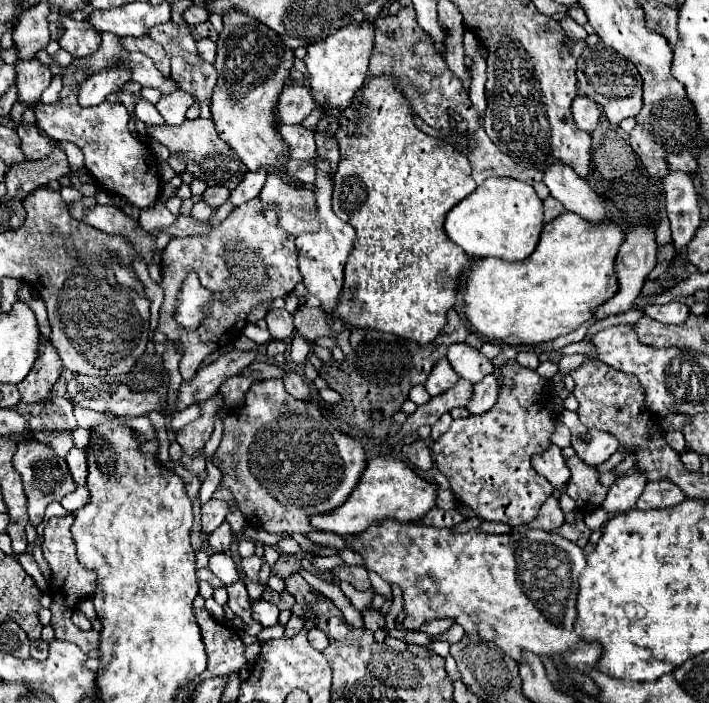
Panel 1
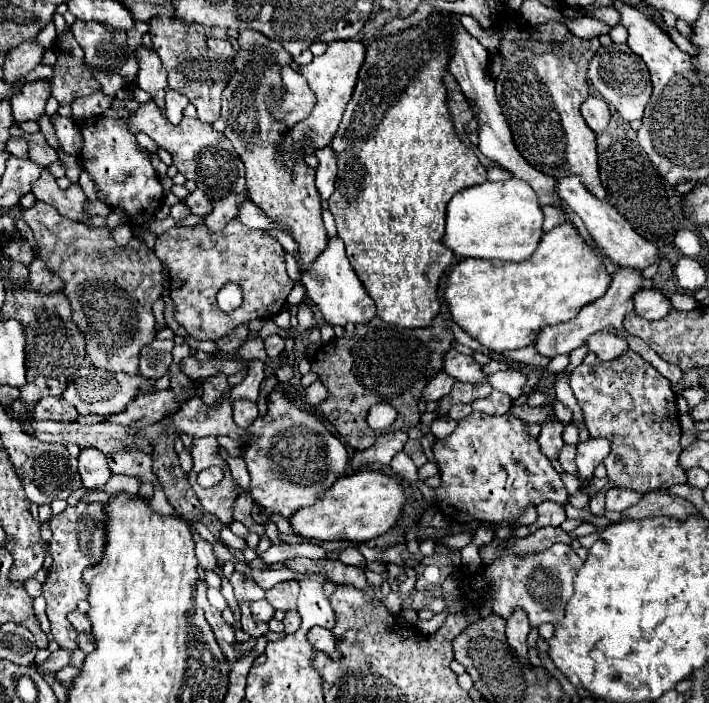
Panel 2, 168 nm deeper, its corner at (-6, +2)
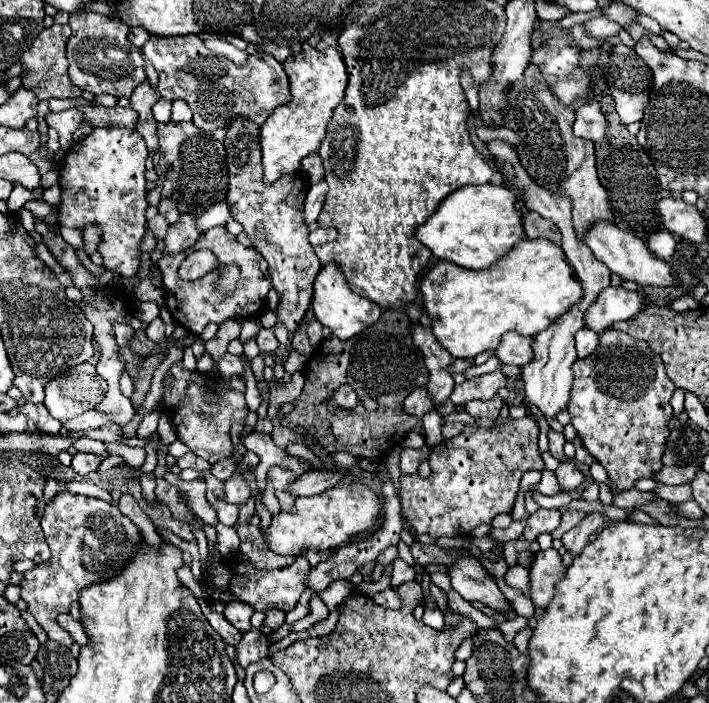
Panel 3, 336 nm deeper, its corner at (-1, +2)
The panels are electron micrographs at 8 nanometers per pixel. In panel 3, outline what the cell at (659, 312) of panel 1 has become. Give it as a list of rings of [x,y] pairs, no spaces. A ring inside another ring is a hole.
[[[607,287],[599,293],[597,301],[585,311],[585,327],[595,333],[603,333],[615,321],[627,321],[641,311],[643,297],[637,291],[627,291],[619,287]]]

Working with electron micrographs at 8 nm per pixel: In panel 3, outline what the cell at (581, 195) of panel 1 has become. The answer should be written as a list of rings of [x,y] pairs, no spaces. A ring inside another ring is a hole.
[[[601,221],[593,225],[585,235],[585,243],[593,251],[593,255],[611,269],[611,273],[619,275],[625,281],[635,281],[639,287],[677,287],[679,283],[671,265],[657,259],[639,237],[611,223]]]

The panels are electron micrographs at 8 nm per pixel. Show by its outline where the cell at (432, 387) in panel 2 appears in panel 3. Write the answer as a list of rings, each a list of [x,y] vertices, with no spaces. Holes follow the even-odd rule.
[[[419,387],[419,389],[411,391],[407,395],[407,399],[403,401],[403,411],[411,413],[415,417],[423,417],[431,409],[433,409],[433,405],[431,405],[431,401],[427,397],[427,389],[425,387]]]

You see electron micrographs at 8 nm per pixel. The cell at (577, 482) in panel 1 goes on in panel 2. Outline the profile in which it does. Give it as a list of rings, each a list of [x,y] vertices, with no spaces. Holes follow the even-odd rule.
[[[564,445],[562,451],[560,451],[558,461],[560,461],[562,469],[566,473],[570,473],[572,477],[576,477],[576,461],[574,459],[576,459],[576,445]]]

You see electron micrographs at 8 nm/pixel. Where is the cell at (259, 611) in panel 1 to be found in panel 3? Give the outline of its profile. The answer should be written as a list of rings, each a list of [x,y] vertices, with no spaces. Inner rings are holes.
[[[233,601],[233,603],[227,603],[225,611],[223,611],[223,617],[241,633],[245,633],[247,629],[251,629],[251,615],[253,615],[253,609],[251,605],[247,603],[239,603],[239,601]]]

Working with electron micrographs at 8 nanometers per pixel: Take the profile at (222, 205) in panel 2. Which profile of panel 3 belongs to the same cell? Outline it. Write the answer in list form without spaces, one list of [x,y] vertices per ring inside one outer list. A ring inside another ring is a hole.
[[[189,213],[181,215],[179,221],[169,227],[169,231],[163,239],[163,243],[165,243],[163,255],[175,255],[175,253],[187,251],[189,247],[195,245],[197,237],[199,237],[199,231],[195,229],[195,217],[191,217]]]

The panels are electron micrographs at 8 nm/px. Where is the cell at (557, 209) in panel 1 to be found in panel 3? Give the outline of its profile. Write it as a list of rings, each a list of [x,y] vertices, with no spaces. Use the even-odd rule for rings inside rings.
[[[531,211],[525,215],[525,233],[529,239],[549,239],[555,245],[561,245],[561,237],[559,231],[555,229],[555,225],[543,217],[539,217],[539,213]]]

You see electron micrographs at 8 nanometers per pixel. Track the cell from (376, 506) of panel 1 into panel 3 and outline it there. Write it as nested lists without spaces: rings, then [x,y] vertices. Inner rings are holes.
[[[341,485],[331,487],[315,497],[297,497],[295,513],[277,513],[271,519],[271,525],[263,531],[267,547],[277,555],[297,557],[305,551],[327,551],[337,549],[359,533],[373,529],[379,517],[379,497],[367,485]]]

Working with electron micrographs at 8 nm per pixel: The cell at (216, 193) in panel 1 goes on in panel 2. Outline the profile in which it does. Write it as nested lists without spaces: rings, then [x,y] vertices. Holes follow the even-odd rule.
[[[196,189],[194,193],[190,193],[186,199],[184,199],[184,203],[192,209],[192,213],[196,213],[196,215],[208,215],[208,213],[212,213],[212,199],[206,195],[206,193],[202,193],[202,189]]]

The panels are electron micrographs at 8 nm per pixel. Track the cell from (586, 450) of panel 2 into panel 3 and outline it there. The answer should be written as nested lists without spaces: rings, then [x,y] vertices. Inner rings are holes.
[[[563,461],[555,469],[555,475],[557,475],[557,481],[559,481],[559,491],[561,493],[571,493],[571,491],[575,491],[585,481],[585,477],[579,471],[579,467],[569,463],[569,461]]]

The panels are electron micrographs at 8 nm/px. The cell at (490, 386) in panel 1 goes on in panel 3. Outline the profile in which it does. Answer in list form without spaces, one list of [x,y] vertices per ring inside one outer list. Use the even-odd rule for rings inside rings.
[[[495,395],[489,401],[469,401],[465,405],[465,411],[469,415],[473,415],[473,417],[485,417],[485,419],[495,421],[497,415],[499,415],[499,411],[501,411],[501,407],[503,407],[503,401],[501,401],[499,395]]]

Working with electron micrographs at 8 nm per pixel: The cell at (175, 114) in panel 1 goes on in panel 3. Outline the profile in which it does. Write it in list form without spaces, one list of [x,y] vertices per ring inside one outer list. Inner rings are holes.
[[[159,99],[159,101],[153,105],[153,117],[155,117],[155,121],[159,121],[159,123],[171,121],[171,101]]]

